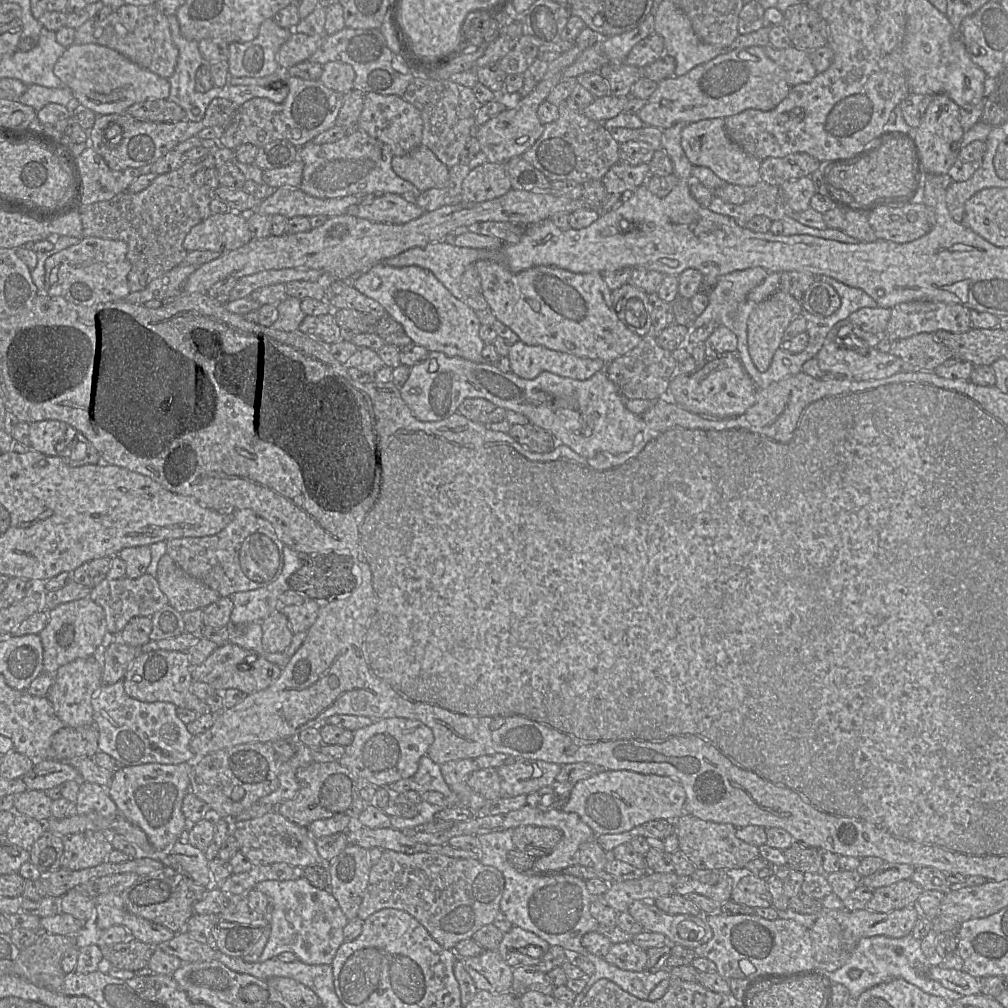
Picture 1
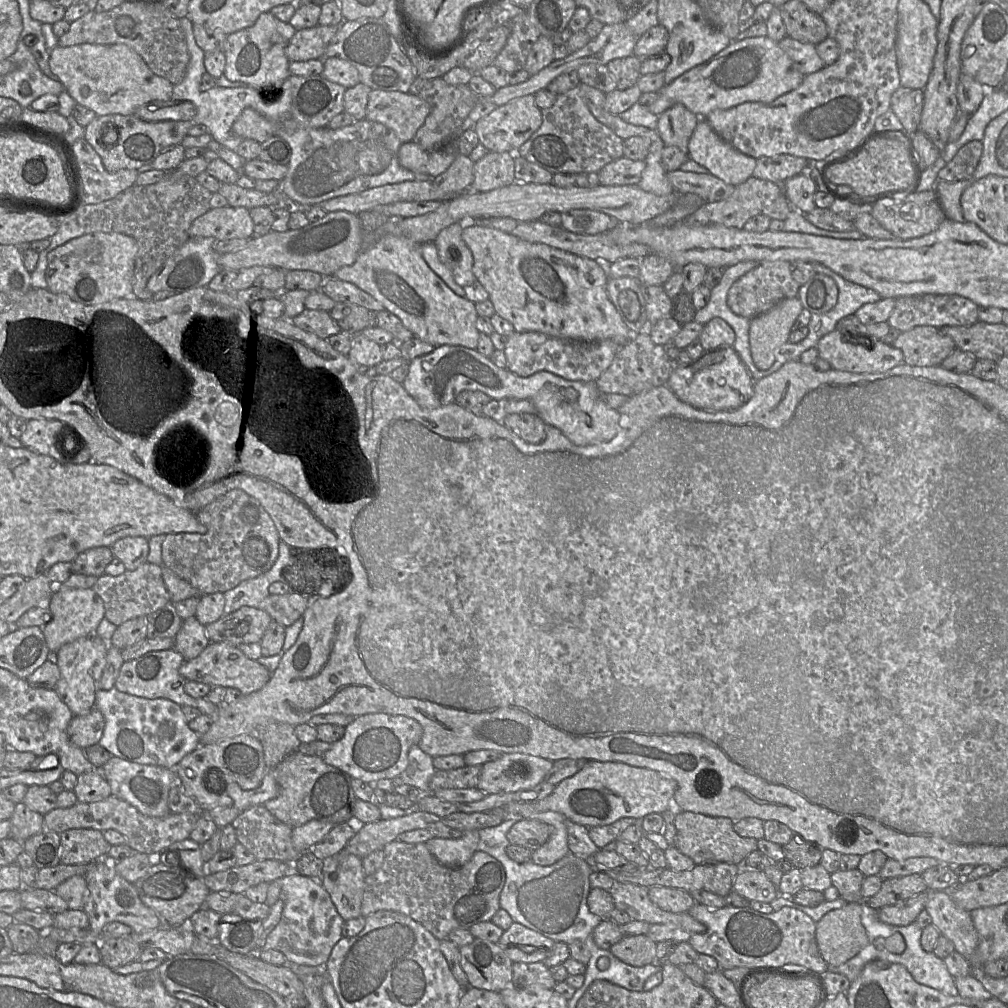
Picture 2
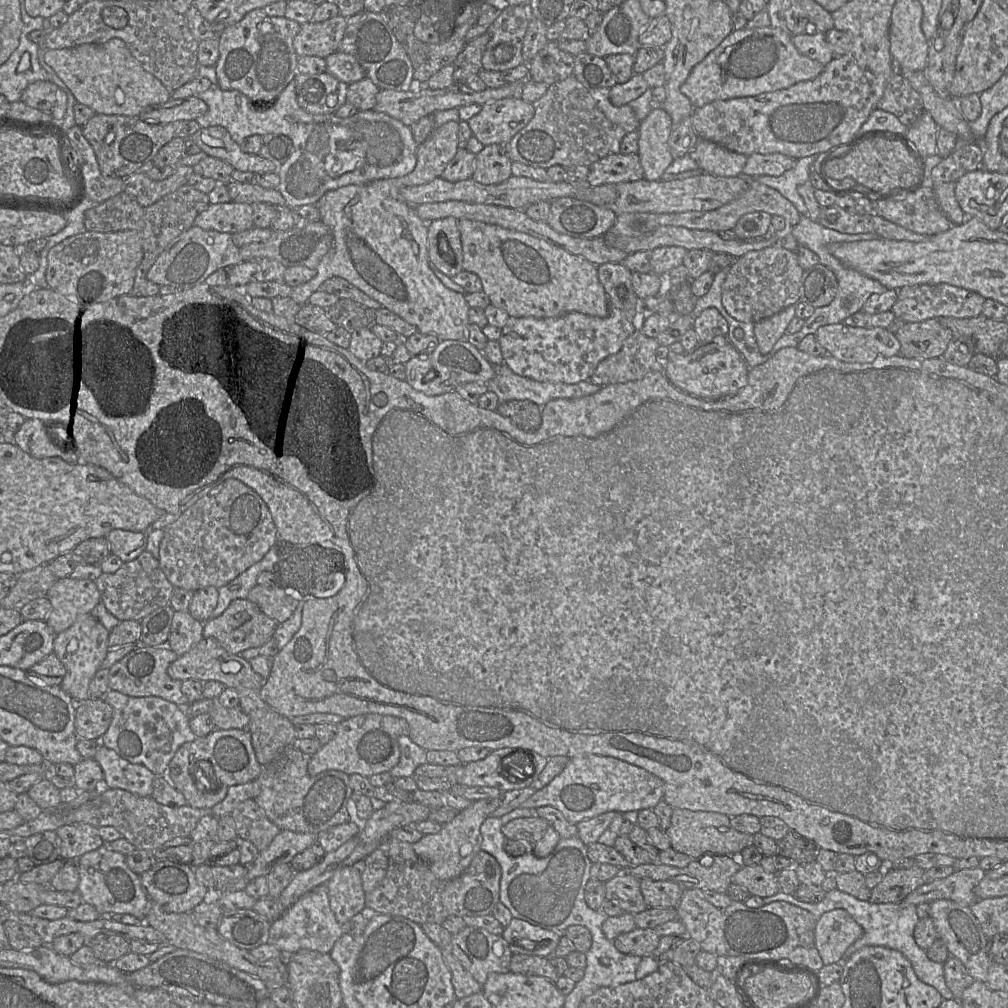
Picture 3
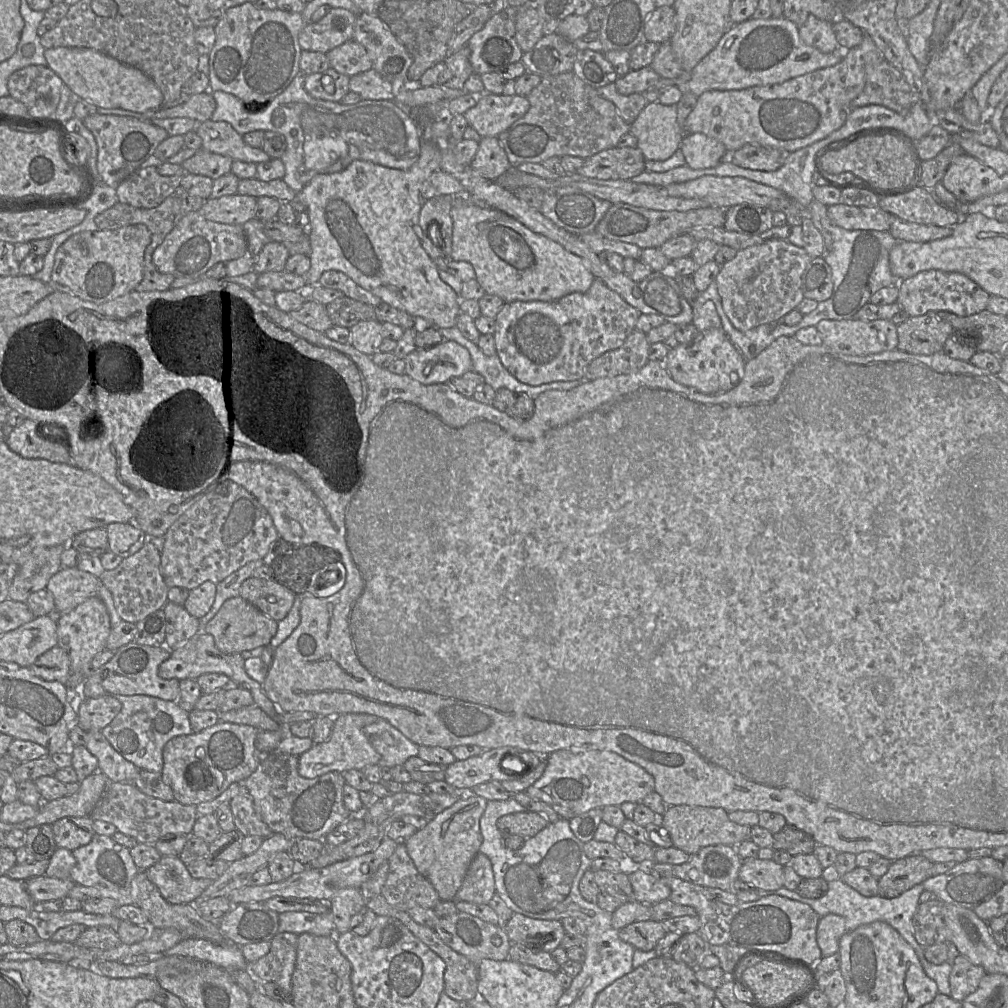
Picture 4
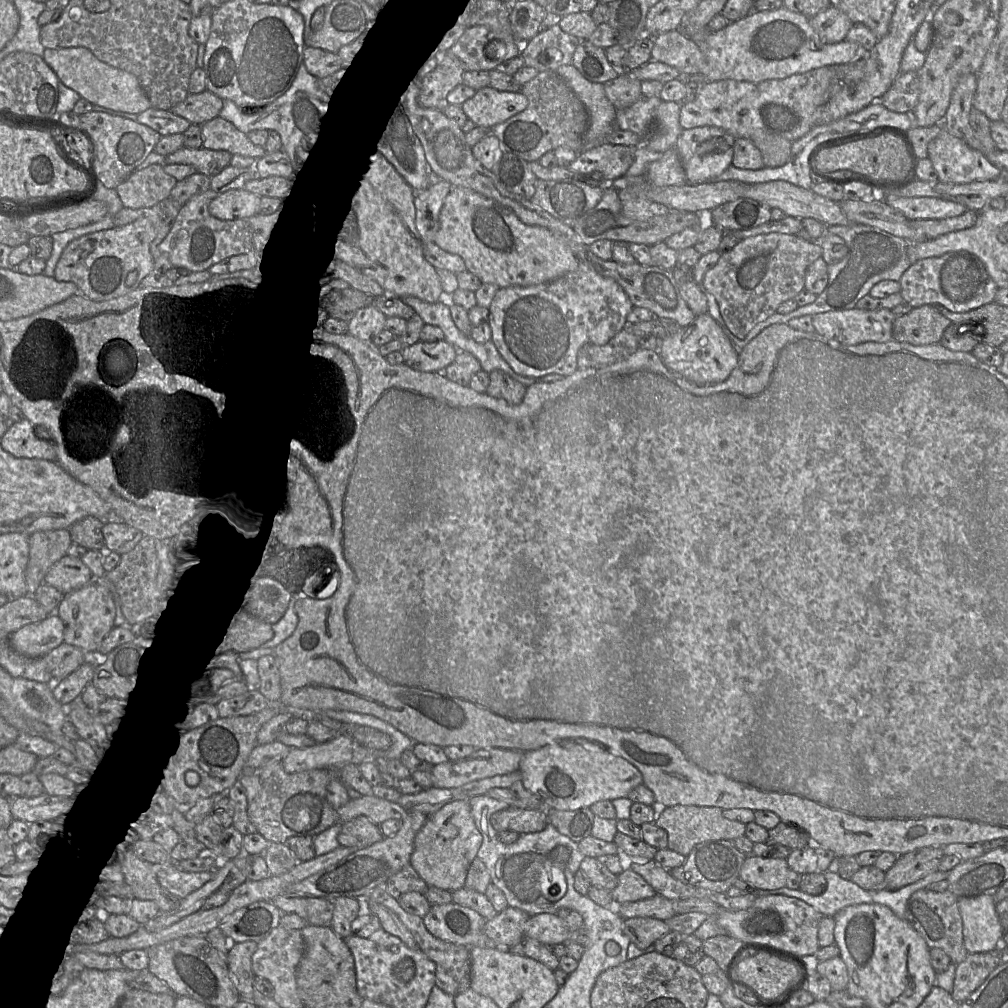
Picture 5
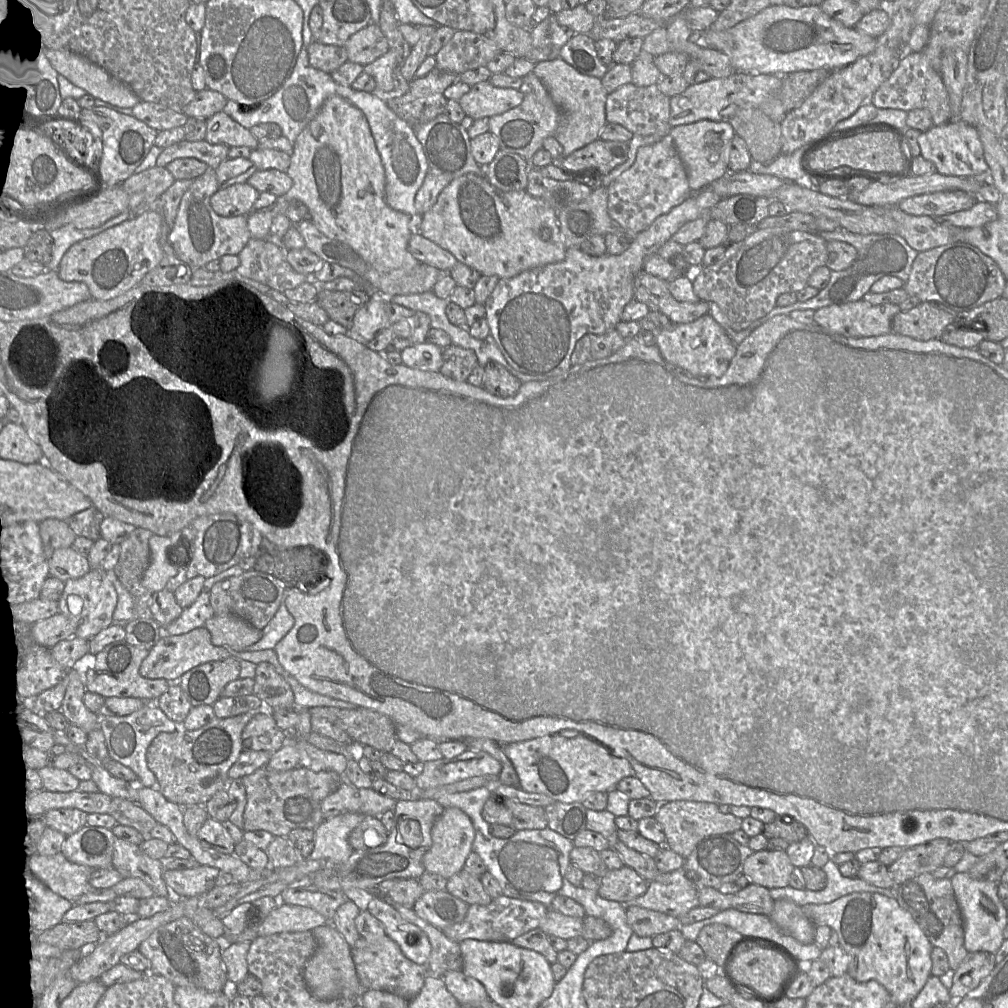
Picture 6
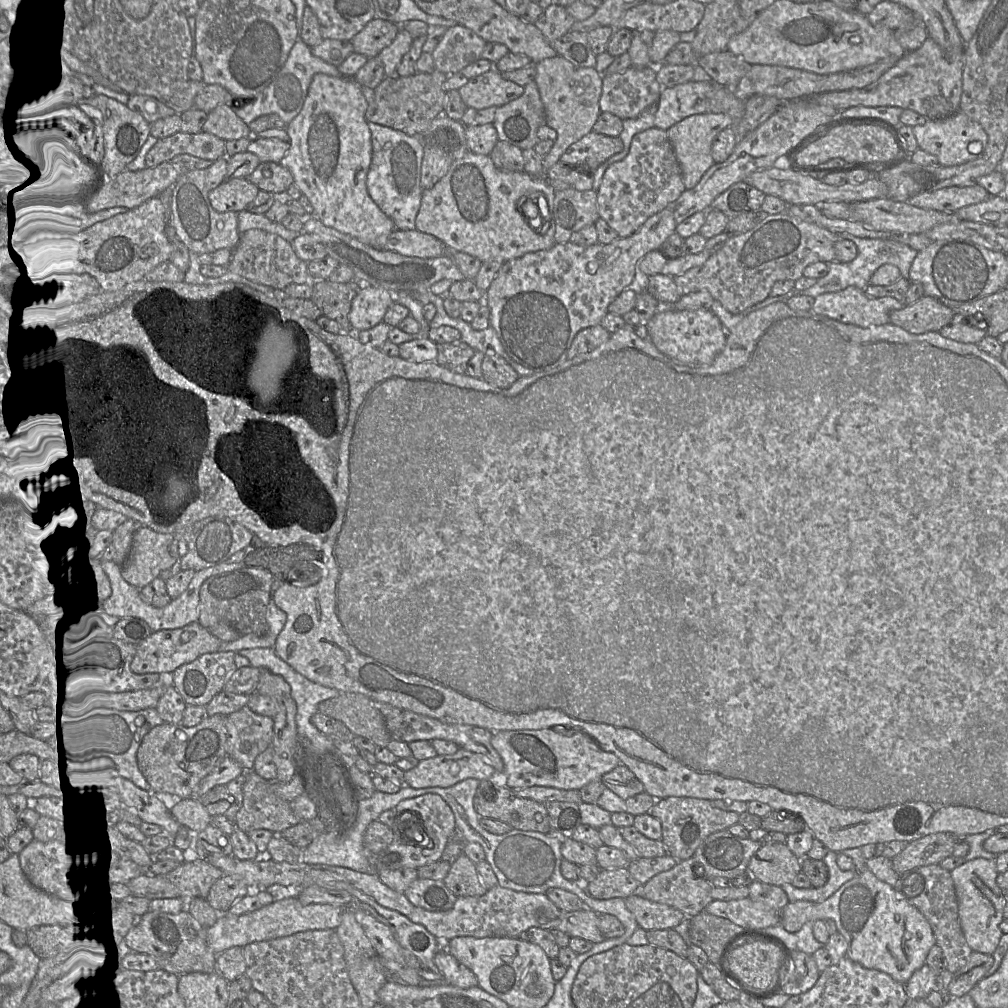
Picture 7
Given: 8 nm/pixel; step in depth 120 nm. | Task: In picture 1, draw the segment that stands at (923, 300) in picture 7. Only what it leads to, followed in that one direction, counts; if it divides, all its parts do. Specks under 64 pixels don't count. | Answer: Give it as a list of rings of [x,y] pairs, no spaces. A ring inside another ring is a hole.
[[[919,333],[896,340],[891,354],[903,361],[903,371],[934,371],[939,365],[954,357],[949,348],[932,333]]]

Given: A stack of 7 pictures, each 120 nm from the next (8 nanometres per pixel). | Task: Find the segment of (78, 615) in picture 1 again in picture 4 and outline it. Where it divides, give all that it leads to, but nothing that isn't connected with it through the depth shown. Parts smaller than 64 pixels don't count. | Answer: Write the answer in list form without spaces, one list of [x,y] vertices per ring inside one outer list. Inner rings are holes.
[[[62,567],[50,578],[46,587],[54,597],[54,615],[63,615],[91,596],[97,595],[99,586],[99,577],[78,567]]]

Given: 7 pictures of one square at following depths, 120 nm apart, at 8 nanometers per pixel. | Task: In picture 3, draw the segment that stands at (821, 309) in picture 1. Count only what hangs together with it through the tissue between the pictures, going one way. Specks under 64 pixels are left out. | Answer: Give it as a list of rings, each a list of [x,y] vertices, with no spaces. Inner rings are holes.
[[[822,263],[804,270],[800,301],[819,308],[830,304],[836,296],[838,282],[835,274]]]

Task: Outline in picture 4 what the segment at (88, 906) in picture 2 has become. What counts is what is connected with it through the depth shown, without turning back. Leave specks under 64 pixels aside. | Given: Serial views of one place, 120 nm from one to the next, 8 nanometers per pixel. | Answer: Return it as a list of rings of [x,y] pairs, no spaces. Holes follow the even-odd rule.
[[[95,834],[85,846],[72,851],[75,865],[70,878],[76,885],[96,888],[101,898],[113,899],[117,906],[133,905],[134,877],[139,869],[134,864],[129,849],[115,843],[111,837]]]

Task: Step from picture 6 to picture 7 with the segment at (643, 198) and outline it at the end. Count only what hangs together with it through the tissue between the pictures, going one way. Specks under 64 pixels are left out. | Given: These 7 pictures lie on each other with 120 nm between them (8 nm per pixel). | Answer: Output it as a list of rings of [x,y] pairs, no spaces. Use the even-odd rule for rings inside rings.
[[[652,127],[635,134],[627,156],[606,169],[597,190],[598,212],[619,238],[627,238],[649,217],[675,201],[685,189],[667,131]]]

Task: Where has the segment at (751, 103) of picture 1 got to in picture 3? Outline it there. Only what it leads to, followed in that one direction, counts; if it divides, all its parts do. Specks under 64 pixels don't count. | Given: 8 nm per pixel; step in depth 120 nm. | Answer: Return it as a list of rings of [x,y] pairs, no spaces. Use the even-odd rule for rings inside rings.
[[[743,28],[733,30],[706,58],[697,64],[682,84],[681,92],[689,98],[694,108],[700,108],[717,100],[757,96],[767,92],[786,89],[794,84],[816,78],[825,66],[801,54],[785,28]]]

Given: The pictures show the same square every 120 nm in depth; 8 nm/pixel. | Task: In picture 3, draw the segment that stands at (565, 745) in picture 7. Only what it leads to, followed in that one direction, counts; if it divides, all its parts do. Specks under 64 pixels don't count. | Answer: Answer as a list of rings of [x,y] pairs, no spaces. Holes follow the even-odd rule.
[[[598,754],[576,755],[545,787],[538,789],[521,807],[536,809],[553,806],[571,823],[597,816],[608,811],[653,809],[664,796],[664,782],[642,767],[616,757]]]

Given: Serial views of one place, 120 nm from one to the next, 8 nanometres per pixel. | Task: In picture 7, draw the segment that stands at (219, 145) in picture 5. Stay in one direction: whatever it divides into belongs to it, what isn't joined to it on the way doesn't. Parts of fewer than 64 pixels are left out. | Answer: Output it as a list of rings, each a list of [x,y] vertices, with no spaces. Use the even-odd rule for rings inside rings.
[[[220,104],[207,114],[202,131],[225,141],[240,138],[251,141],[252,136],[249,125],[236,115],[228,104]]]

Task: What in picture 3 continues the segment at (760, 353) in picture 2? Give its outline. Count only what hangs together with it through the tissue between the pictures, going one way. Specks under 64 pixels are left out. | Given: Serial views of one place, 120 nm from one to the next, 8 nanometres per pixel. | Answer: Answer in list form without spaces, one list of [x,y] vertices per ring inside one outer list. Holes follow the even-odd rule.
[[[793,304],[769,318],[755,323],[754,334],[763,355],[768,355],[776,342],[787,333],[787,327],[795,315],[796,304]]]

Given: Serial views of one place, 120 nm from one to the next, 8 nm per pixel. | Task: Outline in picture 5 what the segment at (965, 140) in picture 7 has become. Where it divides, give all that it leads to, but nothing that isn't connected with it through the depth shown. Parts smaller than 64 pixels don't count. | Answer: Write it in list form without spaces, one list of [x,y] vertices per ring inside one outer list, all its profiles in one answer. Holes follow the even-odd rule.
[[[942,130],[936,138],[929,142],[927,151],[928,158],[937,172],[938,181],[966,184],[1002,178],[1002,170],[992,164],[981,151],[972,149],[946,130]]]

